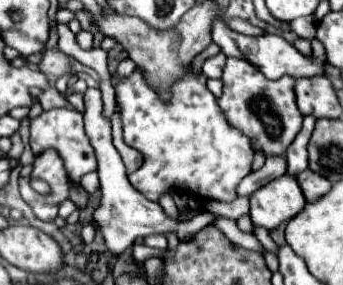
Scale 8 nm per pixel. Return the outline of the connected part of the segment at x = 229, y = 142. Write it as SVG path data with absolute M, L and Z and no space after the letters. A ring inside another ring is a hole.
M188 66L188 72L184 72L184 76L176 80L176 84L172 84L170 100L160 100L160 94L144 80L144 70L140 68L136 68L130 76L120 78L114 86L116 102L120 106L124 142L142 152L144 156L142 166L136 172L132 172L128 178L134 184L134 188L142 192L148 200L158 200L160 194L176 190L196 196L200 200L232 202L236 198L236 188L240 180L252 170L252 160L254 160L252 144L248 144L248 138L242 136L238 128L232 128L232 124L224 120L224 114L216 104L216 96L208 92L206 80L208 78L202 72L194 74L192 66Z

